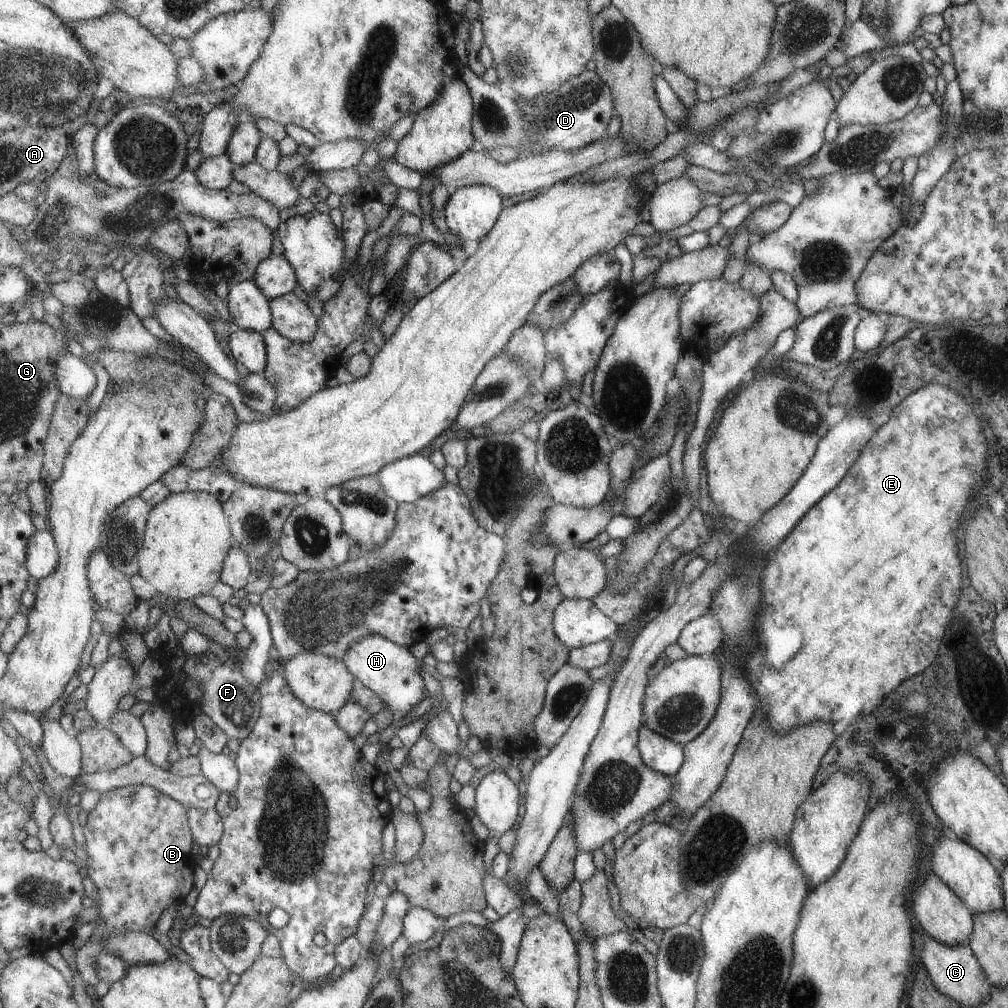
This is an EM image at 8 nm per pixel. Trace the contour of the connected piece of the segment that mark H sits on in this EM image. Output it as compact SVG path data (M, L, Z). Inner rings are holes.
M367 635L349 648L349 652L344 656L344 661L365 687L369 687L381 695L386 704L385 710L392 713L390 724L396 726L395 730L405 725L399 721L403 720L403 716L407 716L429 694L425 688L423 676L421 676L419 660L415 660L415 656L409 652L409 647L401 646L386 636Z

